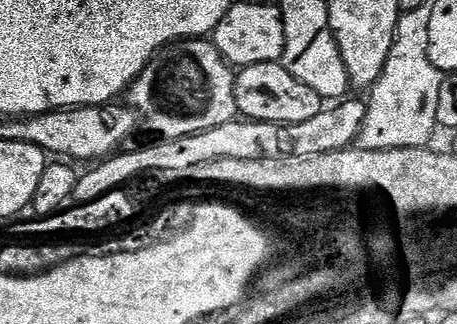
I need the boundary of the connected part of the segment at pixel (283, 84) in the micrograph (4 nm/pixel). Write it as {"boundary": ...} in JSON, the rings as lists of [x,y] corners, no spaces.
{"boundary":[[[259,62],[255,66],[247,66],[236,73],[235,102],[237,111],[245,120],[258,120],[268,124],[294,124],[295,122],[311,122],[315,114],[323,110],[323,101],[311,86],[303,86],[299,78],[295,78],[279,62]]]}

